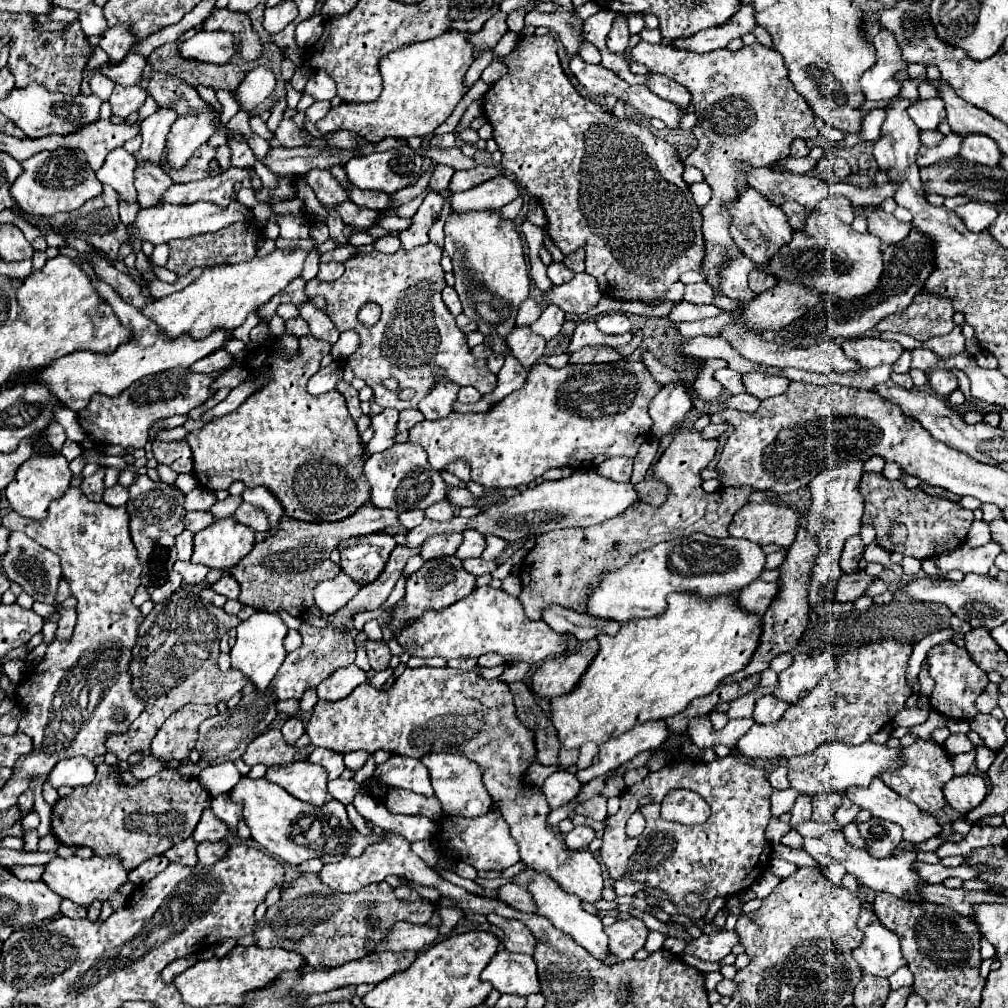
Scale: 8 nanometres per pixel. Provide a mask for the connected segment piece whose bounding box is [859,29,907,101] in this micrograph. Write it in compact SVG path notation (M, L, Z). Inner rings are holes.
M883 29L875 37L873 45L877 51L877 63L863 73L863 77L859 79L859 87L865 93L867 101L891 101L901 91L895 75L907 69L907 63L899 57L899 47L889 31Z

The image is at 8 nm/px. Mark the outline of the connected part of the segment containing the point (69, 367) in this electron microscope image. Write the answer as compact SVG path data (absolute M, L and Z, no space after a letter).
M80 259L82 269L91 277L91 282L99 295L104 298L115 311L115 315L119 317L121 325L127 327L133 337L123 343L121 347L117 347L111 355L101 355L101 353L91 353L91 351L77 351L71 353L67 357L57 359L55 363L43 367L35 377L35 381L47 383L51 393L61 399L61 403L65 403L71 411L79 411L89 403L89 397L93 393L105 393L105 395L117 395L123 389L127 389L133 381L151 375L151 373L161 373L173 367L189 367L189 363L195 363L197 359L203 359L205 355L221 349L225 345L225 341L231 337L229 331L215 331L213 335L195 341L189 337L181 337L181 339L167 339L163 335L163 331L159 331L157 325L153 325L139 309L135 309L133 305L129 305L127 301L121 299L121 295L117 293L110 285L104 283L95 273L88 261Z

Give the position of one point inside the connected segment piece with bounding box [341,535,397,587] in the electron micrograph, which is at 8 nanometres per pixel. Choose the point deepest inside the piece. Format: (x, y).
(363, 562)

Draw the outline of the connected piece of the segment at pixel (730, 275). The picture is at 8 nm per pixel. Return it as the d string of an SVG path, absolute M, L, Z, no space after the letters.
M743 251L741 255L737 255L737 259L729 259L729 263L721 267L721 291L725 291L725 295L729 295L731 299L743 299L749 303L755 293L747 285L747 275L755 267L757 265Z

